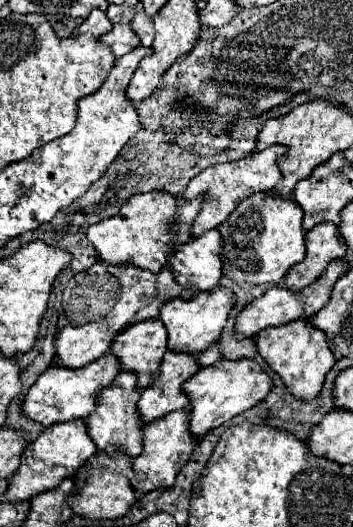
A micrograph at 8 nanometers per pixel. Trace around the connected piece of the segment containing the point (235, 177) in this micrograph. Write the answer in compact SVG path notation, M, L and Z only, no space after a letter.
M271 145L271 147L263 149L263 151L249 153L249 155L241 157L241 159L237 159L237 161L227 161L227 163L219 163L219 165L207 167L199 175L195 175L191 179L191 183L187 185L185 193L181 195L183 199L193 199L197 195L203 195L205 197L203 207L201 207L201 213L193 221L191 235L201 235L207 229L219 227L231 215L231 211L243 199L247 199L249 195L259 193L259 191L271 191L273 185L277 185L283 179L283 173L281 173L281 167L279 167L277 161L281 157L285 157L285 153L287 153L287 147L285 145Z

